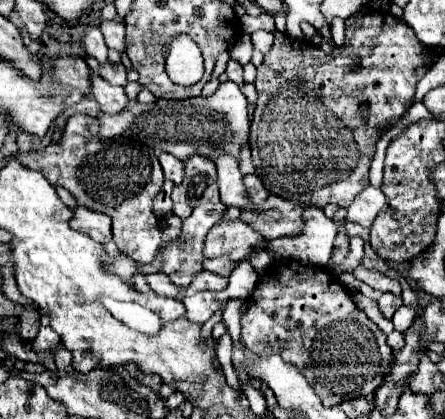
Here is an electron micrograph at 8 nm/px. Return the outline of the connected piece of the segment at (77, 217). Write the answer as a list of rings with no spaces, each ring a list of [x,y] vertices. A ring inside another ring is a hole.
[[[77,206],[71,212],[73,212],[73,218],[71,218],[73,230],[89,234],[97,242],[111,240],[111,218],[109,216],[93,212],[85,206]]]

